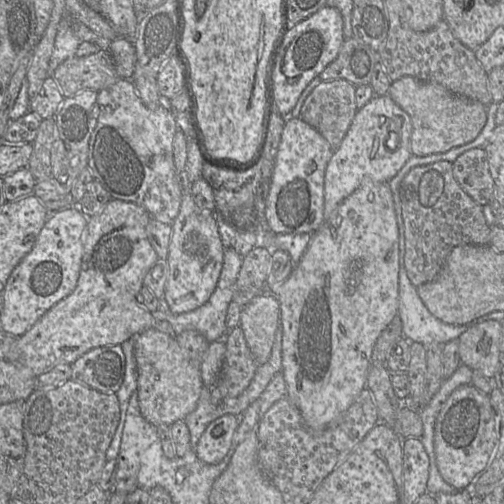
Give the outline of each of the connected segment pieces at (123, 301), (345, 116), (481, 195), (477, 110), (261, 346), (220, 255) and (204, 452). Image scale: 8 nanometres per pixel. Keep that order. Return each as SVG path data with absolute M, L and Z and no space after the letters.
M112 198L101 213L87 218L84 254L76 288L51 307L25 334L15 338L6 355L8 361L29 368L36 377L58 364L72 365L91 349L122 345L145 330L156 329L156 319L138 300L145 276L160 259L147 237L150 214L136 203Z
M335 79L322 81L315 87L301 108L300 118L324 136L335 151L340 147L357 111L356 86L347 80Z
M471 148L452 163L453 175L460 187L479 205L489 205L495 188L487 154L483 148Z
M404 76L392 82L389 96L412 120L411 152L416 156L444 153L475 140L487 122L488 106L450 92L444 86Z
M272 293L257 296L242 308L239 327L258 365L269 360L280 323L280 302Z
M185 171L180 173L181 205L172 223L167 264L169 267L165 284L165 299L173 314L193 311L204 305L215 291L224 261L225 247L219 232L215 213L195 203Z
M224 414L212 421L201 435L194 452L205 464L221 462L229 452L240 416Z

